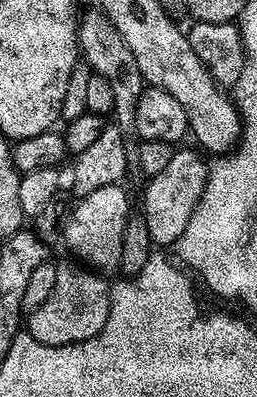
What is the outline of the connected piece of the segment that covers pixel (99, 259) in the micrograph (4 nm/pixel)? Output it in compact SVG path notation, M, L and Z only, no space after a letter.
M122 184L97 187L97 191L78 198L68 212L67 224L63 226L63 241L83 260L80 262L92 270L119 269L121 239L125 235L127 214L133 209L133 205L127 202L127 193L123 188Z

